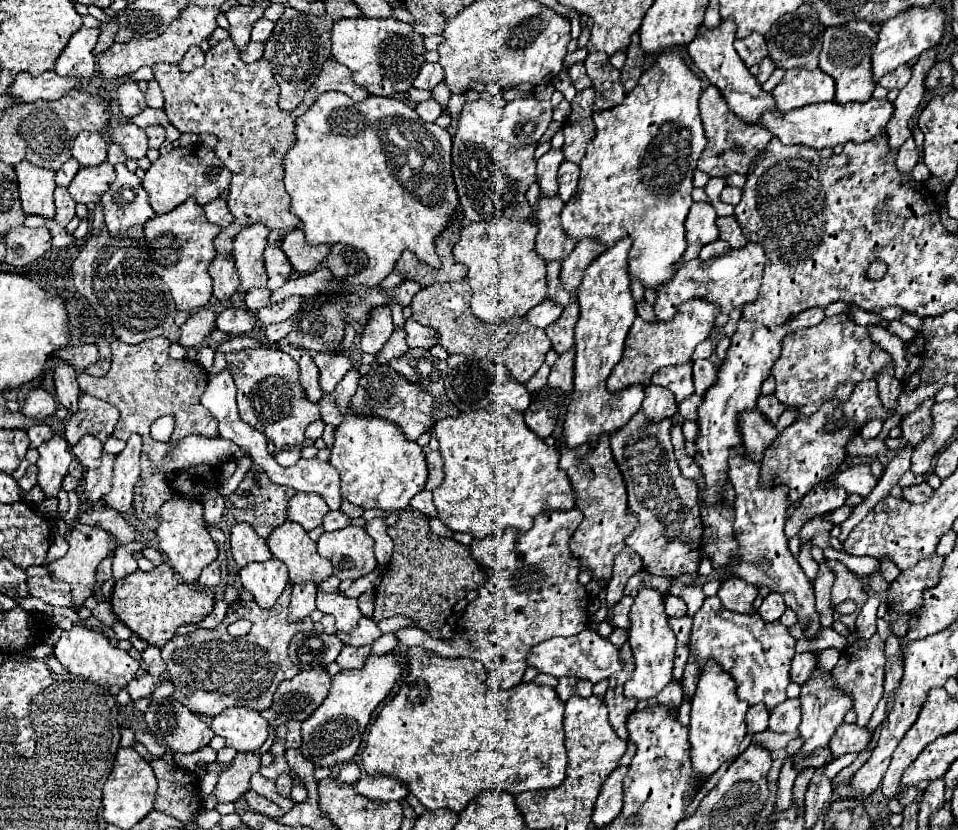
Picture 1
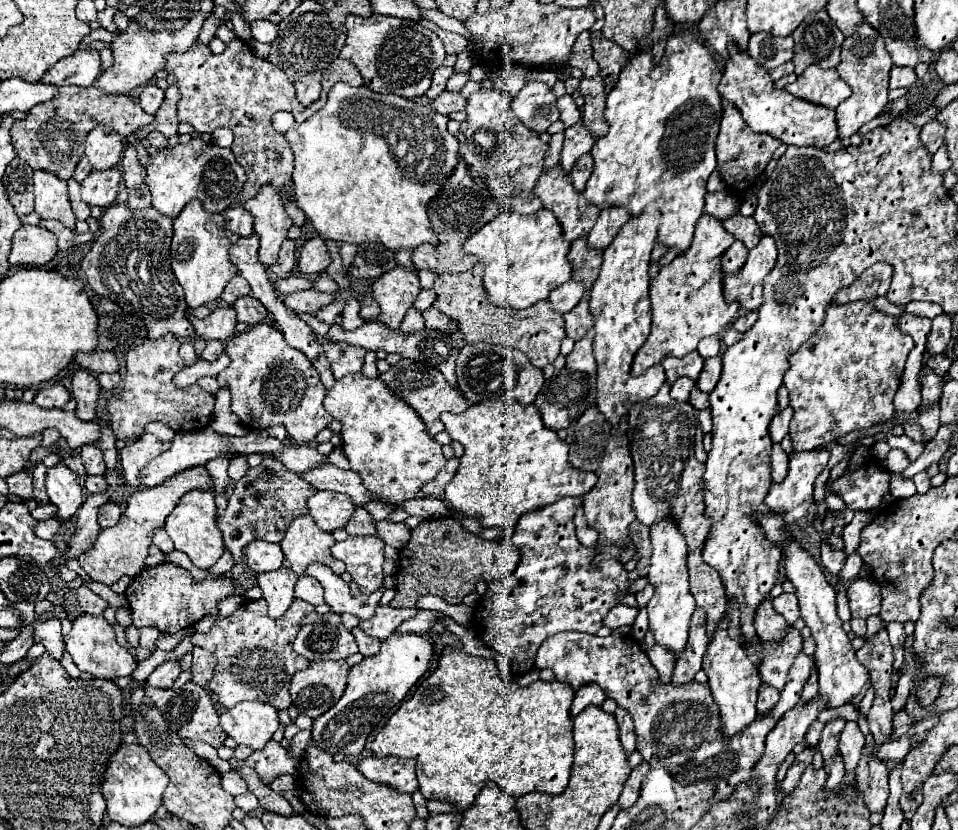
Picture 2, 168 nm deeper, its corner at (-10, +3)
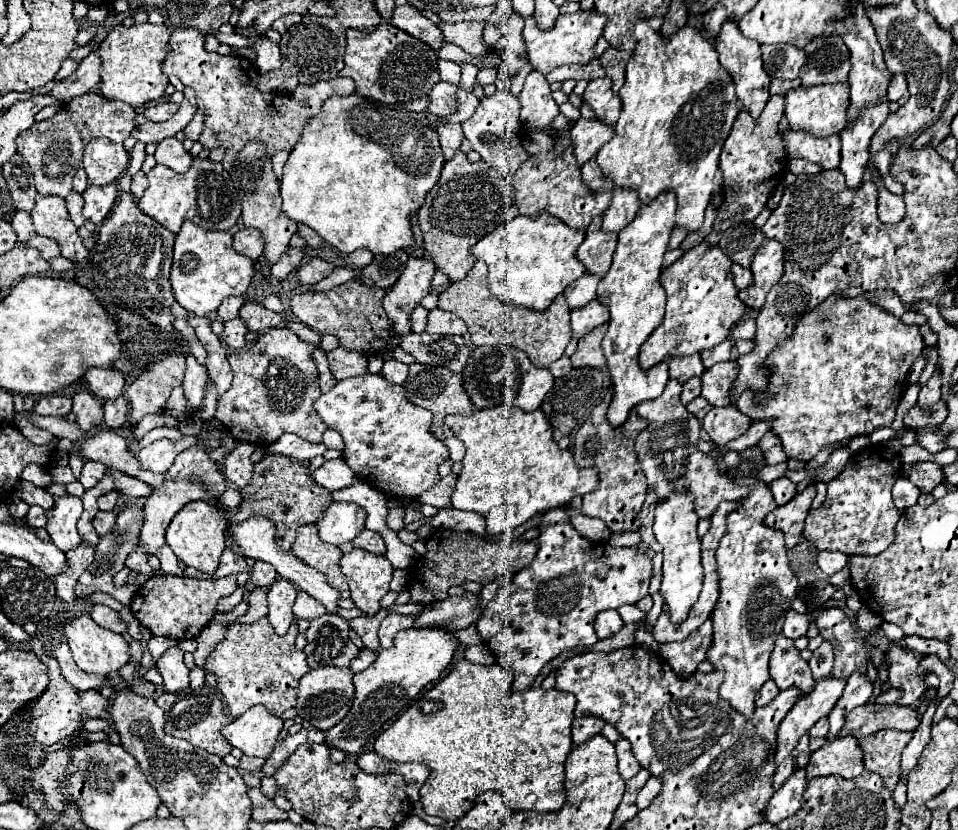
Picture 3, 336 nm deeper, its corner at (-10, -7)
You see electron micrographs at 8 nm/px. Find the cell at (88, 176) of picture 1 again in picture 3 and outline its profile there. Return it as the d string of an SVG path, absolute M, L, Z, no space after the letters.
M90 184L82 196L84 196L84 218L94 224L100 224L112 210L118 190L116 184L108 184L108 186Z

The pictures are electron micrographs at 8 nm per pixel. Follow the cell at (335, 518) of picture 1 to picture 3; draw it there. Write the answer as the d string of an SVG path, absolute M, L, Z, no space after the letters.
M362 530L360 536L354 540L356 548L364 548L372 554L386 554L386 544L378 532L372 530Z

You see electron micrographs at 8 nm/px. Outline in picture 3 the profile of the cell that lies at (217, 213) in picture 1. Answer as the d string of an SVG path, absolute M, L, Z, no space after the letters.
M242 228L234 234L234 250L252 260L258 260L264 254L264 238L258 230Z

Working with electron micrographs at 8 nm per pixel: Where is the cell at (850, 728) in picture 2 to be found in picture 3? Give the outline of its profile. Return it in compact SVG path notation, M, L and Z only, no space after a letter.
M856 738L828 740L820 750L810 756L806 766L806 778L816 776L842 776L856 778L864 770L862 750Z

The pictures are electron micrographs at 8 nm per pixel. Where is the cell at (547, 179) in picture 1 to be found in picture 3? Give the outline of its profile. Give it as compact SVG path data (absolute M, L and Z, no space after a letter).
M580 118L570 130L570 138L574 144L574 154L576 154L578 164L582 166L586 160L596 156L598 150L612 136L614 136L614 126L604 126L604 122L600 122L598 118L590 118L590 120Z

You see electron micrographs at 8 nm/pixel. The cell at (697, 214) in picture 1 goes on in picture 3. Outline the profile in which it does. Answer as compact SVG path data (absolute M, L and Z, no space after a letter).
M698 244L696 248L684 252L684 256L666 268L660 282L668 294L666 316L662 324L650 334L640 350L640 366L644 370L662 362L670 356L690 356L704 348L712 348L728 338L728 332L746 312L744 302L738 298L734 280L730 274L730 258L716 246Z

